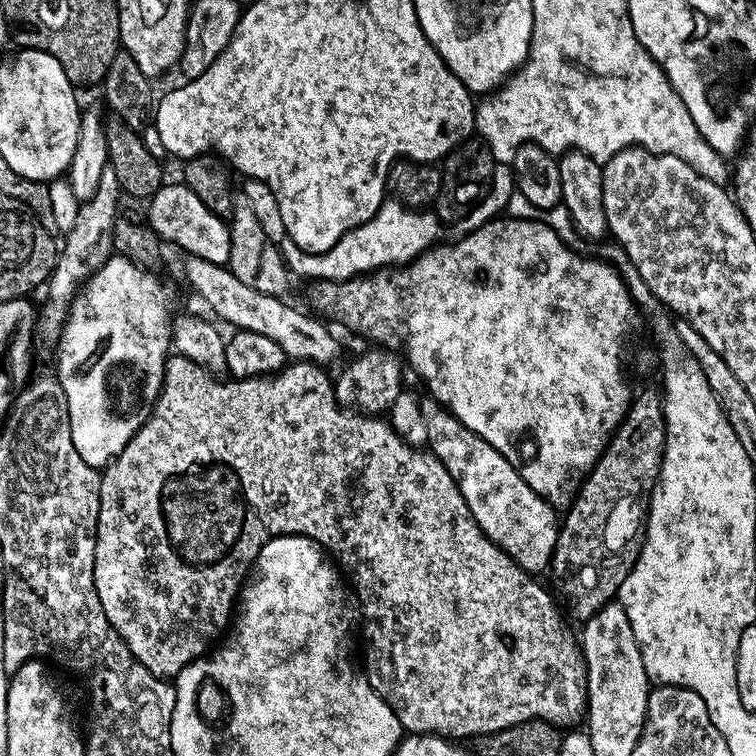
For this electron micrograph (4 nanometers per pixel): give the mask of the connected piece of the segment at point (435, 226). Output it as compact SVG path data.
M395 198L385 199L371 218L338 238L338 242L334 242L330 250L297 255L296 264L306 275L316 276L312 278L317 281L337 282L353 280L356 276L388 270L393 266L407 266L443 237L440 236L444 232L443 222L428 211L432 210L417 210L401 204Z

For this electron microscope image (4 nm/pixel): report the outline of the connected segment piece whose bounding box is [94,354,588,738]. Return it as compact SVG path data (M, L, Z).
M179 354L169 355L164 365L164 385L160 388L160 397L152 405L152 412L148 415L148 421L134 434L134 438L130 438L130 442L118 453L116 459L103 469L100 477L100 509L98 510L96 545L94 546L94 590L98 590L98 602L102 602L102 610L110 622L110 626L114 626L116 633L124 639L126 646L130 650L130 654L139 664L146 666L146 670L150 670L150 674L165 678L175 678L186 665L192 663L194 660L199 660L201 656L205 655L217 643L221 633L229 627L230 621L234 616L234 605L241 595L242 585L245 583L251 566L256 561L256 554L259 548L267 540L271 540L273 536L283 536L285 534L309 536L311 540L315 540L321 548L327 550L335 557L339 567L345 573L348 571L352 575L350 584L354 589L354 596L358 601L359 611L362 613L362 636L364 632L364 644L362 640L362 652L364 648L362 671L368 677L370 686L374 686L374 690L387 702L390 710L394 710L394 714L398 718L400 725L404 727L405 733L427 734L429 736L442 736L445 738L460 738L456 736L473 736L473 738L479 738L488 735L489 732L497 732L498 730L509 728L515 724L521 724L527 720L545 720L557 726L572 724L575 720L583 721L586 716L586 705L588 703L588 678L584 658L581 649L573 641L573 645L568 641L568 636L564 633L564 624L560 621L560 612L556 609L556 604L552 601L551 594L536 581L539 579L533 573L526 571L520 564L514 563L498 545L492 543L490 537L480 529L478 522L474 522L474 518L470 514L470 506L466 506L466 498L462 498L460 488L454 482L454 478L450 478L446 466L442 466L442 462L438 457L433 456L431 451L411 448L409 444L402 442L402 438L398 438L398 434L392 429L392 425L388 423L387 419L381 418L379 415L365 415L359 410L341 407L335 398L333 377L331 375L328 377L324 372L327 371L321 365L311 360L297 360L286 363L283 371L272 375L259 375L244 379L225 378L226 380L220 380L224 378L206 371L202 366L198 366L198 362L194 362L190 358Z

